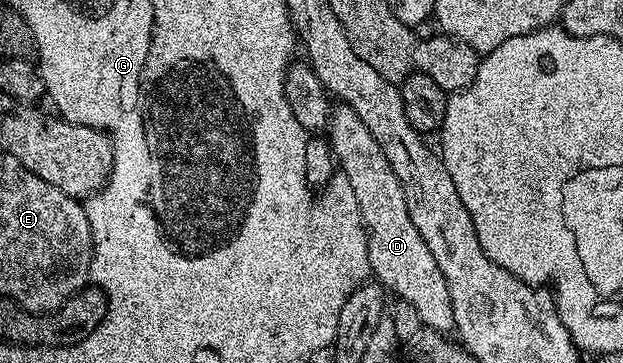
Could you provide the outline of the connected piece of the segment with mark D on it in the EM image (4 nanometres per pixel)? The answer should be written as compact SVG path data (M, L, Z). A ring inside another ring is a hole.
M338 103L331 108L329 133L330 149L334 152L335 159L338 160L337 168L346 176L348 183L352 183L352 191L356 194L356 203L360 207L362 216L362 226L366 228L366 242L373 276L397 300L412 303L412 307L416 307L416 315L420 315L425 328L449 334L454 329L454 312L452 311L452 299L448 295L448 283L444 283L444 275L440 272L440 267L436 267L436 258L432 256L432 251L428 251L428 243L424 243L420 231L416 231L416 223L412 223L412 215L408 215L404 187L400 187L400 179L396 179L396 171L392 171L392 163L388 163L388 155L384 155L372 131L364 127L364 119L360 119L360 115L356 115L356 111L352 111L350 105Z

